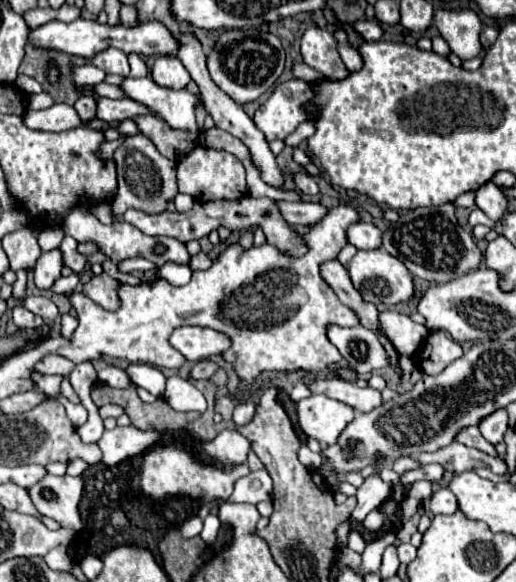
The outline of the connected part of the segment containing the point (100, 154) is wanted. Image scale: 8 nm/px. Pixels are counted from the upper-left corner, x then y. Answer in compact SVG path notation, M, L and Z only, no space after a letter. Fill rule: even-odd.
M121 136L119 140L115 140L115 142L103 142L101 144L101 148L97 150L97 158L99 160L111 160L111 156L113 156L113 152L117 150L117 146L121 144L121 140L123 140L125 136Z

